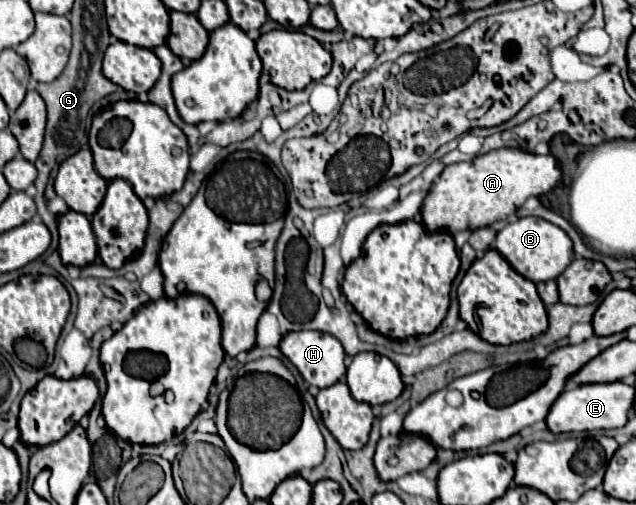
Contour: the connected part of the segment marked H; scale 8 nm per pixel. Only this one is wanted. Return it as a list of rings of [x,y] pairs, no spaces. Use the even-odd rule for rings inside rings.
[[[292,331],[286,333],[280,341],[280,351],[286,359],[290,359],[290,363],[298,369],[298,373],[302,375],[302,379],[314,387],[330,387],[338,381],[344,379],[346,375],[346,365],[344,365],[344,347],[342,343],[322,331]]]

